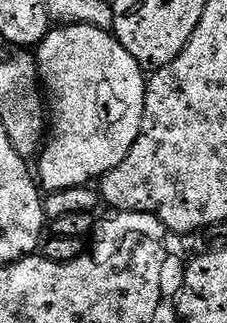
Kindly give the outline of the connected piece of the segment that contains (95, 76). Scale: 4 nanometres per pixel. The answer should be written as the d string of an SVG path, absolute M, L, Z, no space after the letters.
M61 24L56 28L50 29L47 37L42 40L40 46L36 47L35 57L37 60L37 76L43 87L43 93L47 99L48 126L47 137L42 145L39 157L35 162L35 174L39 179L40 185L46 191L58 191L71 189L76 186L89 186L104 178L107 172L111 172L131 152L135 140L141 134L141 125L143 124L143 112L145 111L145 87L147 85L147 74L142 66L123 48L123 44L109 30L100 30L94 26L78 26L76 24Z

